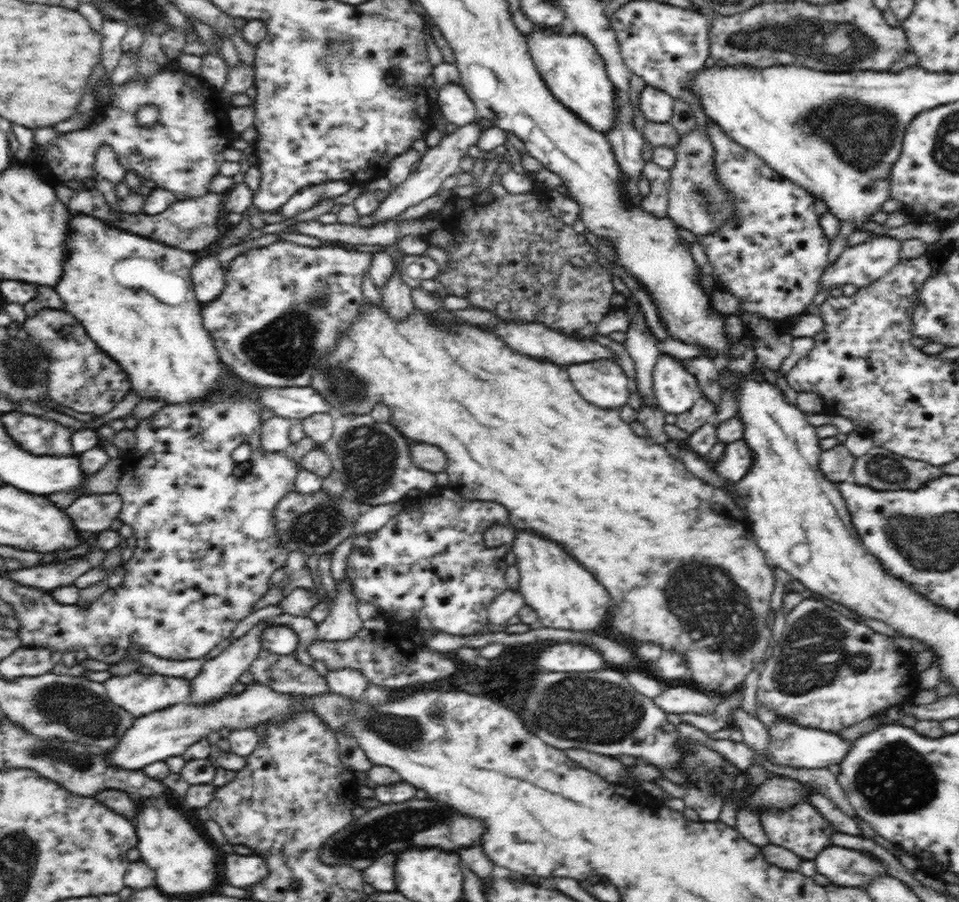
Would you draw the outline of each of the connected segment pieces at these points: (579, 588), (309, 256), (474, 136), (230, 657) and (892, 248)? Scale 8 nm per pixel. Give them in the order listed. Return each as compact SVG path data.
M522 530L516 531L509 548L516 555L515 565L520 574L519 591L524 597L524 604L538 613L537 626L594 632L608 622L608 592L558 542Z
M275 241L274 243L259 247L250 248L245 253L235 257L225 270L225 286L220 297L212 299L210 302L201 305L201 315L203 318L204 328L212 337L218 358L235 376L239 376L242 380L249 384L261 388L280 389L289 386L305 387L310 385L310 380L315 373L321 371L322 367L320 360L328 354L334 352L338 348L338 338L340 334L346 334L352 328L354 318L358 316L358 310L362 306L362 302L366 299L362 295L362 280L369 272L370 262L372 262L371 252L360 252L357 250L350 251L342 247L335 246L335 244L325 244L321 247L310 247L298 245L290 241Z
M475 121L469 122L464 126L458 127L454 132L442 137L442 141L438 146L430 148L426 155L419 160L418 168L415 172L409 174L408 178L398 186L398 188L390 189L388 196L380 201L380 206L374 214L370 216L362 216L358 227L373 227L380 223L391 222L391 220L399 215L404 209L417 205L421 200L427 199L433 194L439 193L442 183L447 176L456 175L459 170L461 159L468 155L467 151L478 143L478 138L482 134L482 127Z
M260 622L245 636L242 636L242 638L234 639L219 656L206 658L202 665L203 669L190 682L191 690L188 701L194 703L194 705L201 705L202 703L209 703L230 693L232 684L238 680L238 677L245 670L249 670L252 661L262 650L262 641L260 641L260 638L263 636L264 630L271 626L271 622Z
M877 235L870 240L849 246L844 249L839 258L829 264L819 278L822 291L834 288L836 285L853 284L854 287L866 288L871 282L884 276L900 259L901 241L892 237Z

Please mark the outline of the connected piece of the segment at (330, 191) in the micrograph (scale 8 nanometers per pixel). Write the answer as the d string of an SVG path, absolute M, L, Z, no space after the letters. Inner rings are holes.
M328 181L317 185L308 185L292 196L279 208L280 216L284 218L294 218L300 212L304 212L312 206L318 204L320 200L340 196L350 190L351 186L344 181Z

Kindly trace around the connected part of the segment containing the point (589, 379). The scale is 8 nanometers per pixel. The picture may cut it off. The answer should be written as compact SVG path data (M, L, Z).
M600 359L586 361L582 364L568 366L570 378L576 386L576 390L598 408L621 408L626 405L630 398L632 380L626 377L624 370L618 364L617 359Z

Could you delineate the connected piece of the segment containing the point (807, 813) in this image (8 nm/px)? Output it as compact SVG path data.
M808 801L796 803L793 807L785 809L764 809L759 817L768 842L795 852L801 859L816 858L822 850L831 845L830 838L837 832L836 827L822 817L821 811L816 810Z

